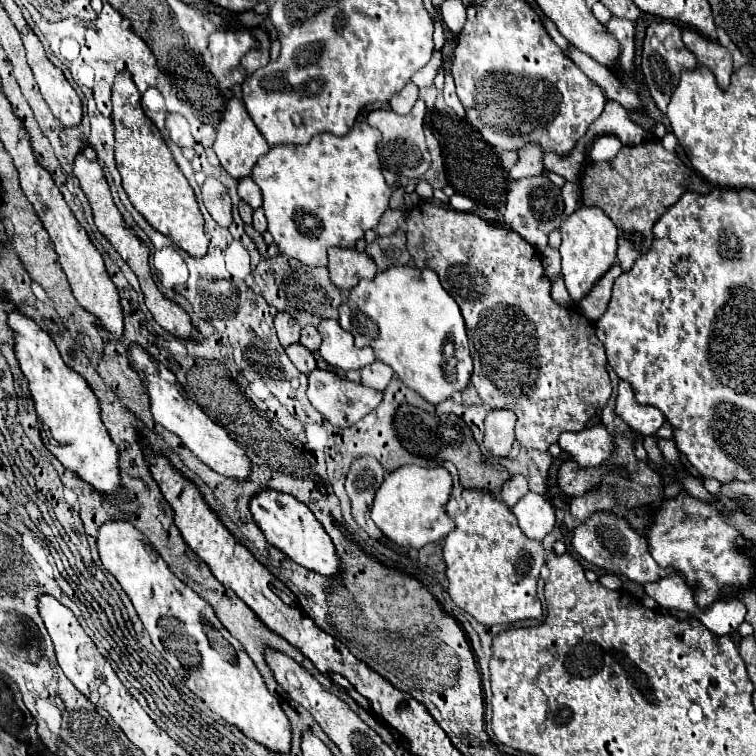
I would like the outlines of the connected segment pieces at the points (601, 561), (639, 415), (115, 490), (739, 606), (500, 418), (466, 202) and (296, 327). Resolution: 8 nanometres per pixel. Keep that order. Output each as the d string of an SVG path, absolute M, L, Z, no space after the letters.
M597 513L589 521L579 525L573 535L573 547L589 563L593 563L605 571L617 573L617 575L623 573L629 581L637 581L641 585L661 579L663 575L675 573L675 571L661 571L661 567L657 567L657 563L653 561L653 557L649 555L649 551L645 547L645 537L641 537L635 529L631 529L625 519L619 519L615 515Z
M627 381L619 383L615 413L639 435L655 435L657 429L665 423L665 417L657 407L637 403L633 389Z
M7 305L7 311L9 311L9 325L15 331L15 355L19 359L23 375L29 381L41 429L43 427L49 429L51 435L59 441L59 447L47 445L47 449L61 461L65 469L73 471L95 491L101 491L107 497L111 495L125 497L125 487L121 485L121 471L119 471L119 449L101 421L97 395L91 391L89 383L79 373L67 367L53 339L35 321L13 311L13 305Z
M723 599L713 605L709 615L693 615L715 635L729 635L745 621L745 605L739 599Z
M491 409L485 417L485 447L495 457L507 457L515 441L515 415L507 409Z
M457 193L449 199L449 203L457 211L471 211L473 209L473 201L469 197L463 197L463 195L457 195Z
M277 313L275 317L275 329L279 335L279 341L283 347L289 347L293 343L299 341L299 333L301 333L301 325L287 313Z

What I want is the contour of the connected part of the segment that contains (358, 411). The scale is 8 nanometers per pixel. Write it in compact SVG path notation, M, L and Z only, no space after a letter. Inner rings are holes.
M315 369L309 373L309 389L307 397L311 405L335 427L351 427L369 411L373 411L381 403L381 393L365 387L363 383L355 383L349 379L341 379L337 373L327 369Z

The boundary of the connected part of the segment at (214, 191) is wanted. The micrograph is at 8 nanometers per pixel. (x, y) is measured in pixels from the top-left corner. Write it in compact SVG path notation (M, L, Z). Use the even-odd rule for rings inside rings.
M207 177L201 191L203 191L203 203L211 213L211 217L217 221L217 225L229 227L233 223L233 217L231 217L231 199L227 189L217 179Z

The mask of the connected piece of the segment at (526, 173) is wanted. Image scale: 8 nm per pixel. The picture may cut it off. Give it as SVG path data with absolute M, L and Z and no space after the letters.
M527 143L525 147L517 149L519 161L511 169L511 177L531 177L531 175L545 175L545 165L543 165L543 147L539 143Z

